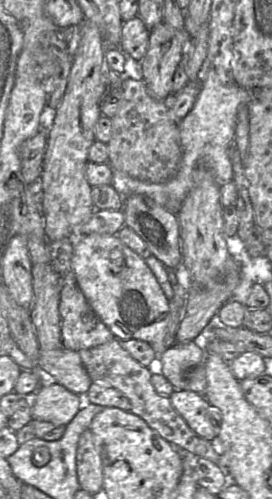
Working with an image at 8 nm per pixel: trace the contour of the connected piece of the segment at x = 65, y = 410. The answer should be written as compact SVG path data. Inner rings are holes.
M57 382L42 383L38 390L28 397L31 401L33 419L48 421L57 425L67 425L80 410L84 402L89 402L86 394L76 394Z

